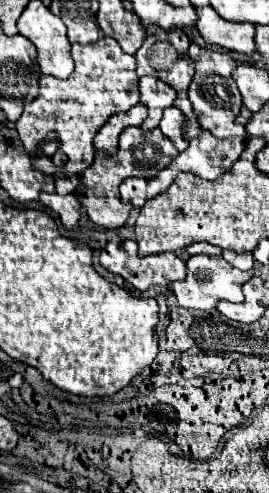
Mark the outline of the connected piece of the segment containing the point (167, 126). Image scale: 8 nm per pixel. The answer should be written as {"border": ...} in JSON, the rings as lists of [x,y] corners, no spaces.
{"border":[[[168,107],[166,111],[164,111],[164,117],[162,117],[162,121],[160,121],[160,129],[162,129],[162,133],[170,139],[170,141],[174,141],[174,145],[176,145],[176,149],[178,151],[186,151],[188,149],[188,139],[184,137],[184,125],[186,125],[186,115],[180,111],[180,109],[176,109],[176,107]]]}

